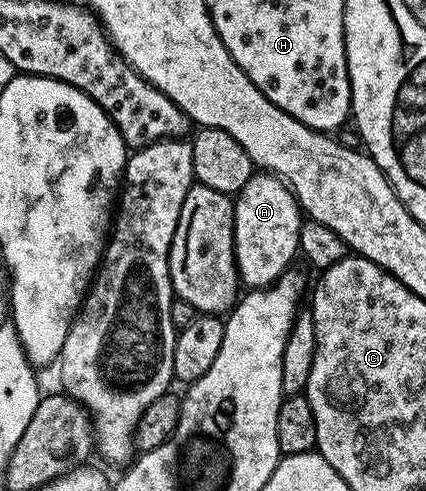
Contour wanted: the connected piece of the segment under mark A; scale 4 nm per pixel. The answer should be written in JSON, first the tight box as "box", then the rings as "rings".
{"box":[234,172,302,288],"rings":[[[256,172],[240,189],[234,198],[234,252],[236,253],[236,271],[240,273],[240,281],[245,287],[259,288],[268,286],[278,280],[284,271],[293,265],[292,257],[298,254],[299,228],[302,221],[300,203],[296,195],[282,178],[277,178],[271,172]]]}

